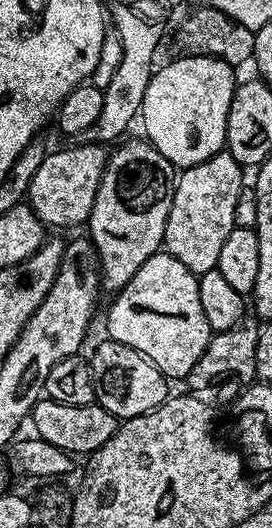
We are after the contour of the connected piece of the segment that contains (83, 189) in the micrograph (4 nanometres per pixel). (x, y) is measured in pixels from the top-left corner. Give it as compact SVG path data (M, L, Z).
M84 142L45 155L43 166L39 166L35 178L31 178L27 197L27 203L38 219L50 229L77 228L80 224L82 227L91 214L91 206L95 206L95 194L103 178L106 159L106 145Z

